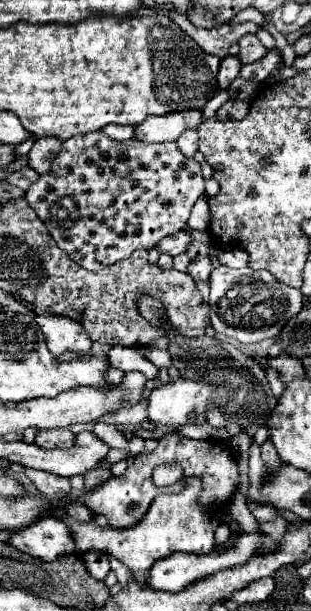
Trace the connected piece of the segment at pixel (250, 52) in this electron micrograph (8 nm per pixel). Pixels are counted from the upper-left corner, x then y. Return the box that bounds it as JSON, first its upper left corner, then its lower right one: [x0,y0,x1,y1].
[240,35,268,63]

